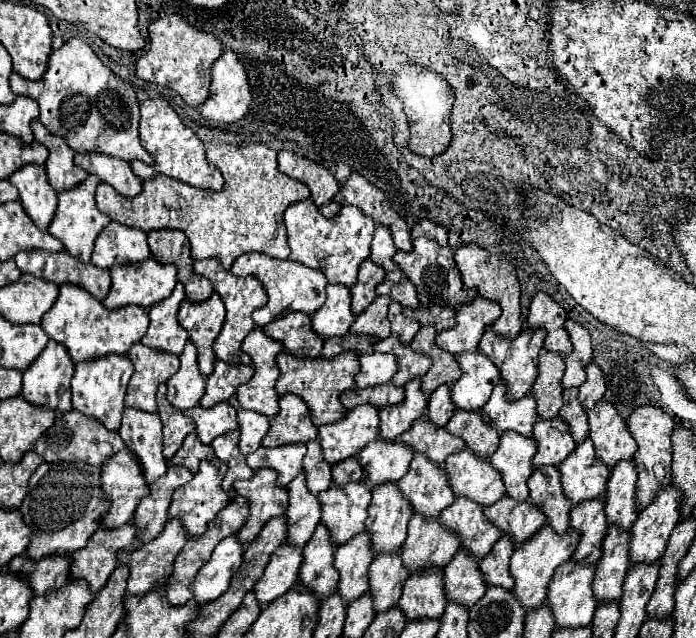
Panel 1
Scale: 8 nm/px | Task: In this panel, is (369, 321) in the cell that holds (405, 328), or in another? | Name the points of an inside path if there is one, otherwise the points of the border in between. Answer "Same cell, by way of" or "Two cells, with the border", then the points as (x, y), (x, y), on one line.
Two cells, with the border (391, 301), (388, 310), (388, 320), (391, 324), (391, 333)

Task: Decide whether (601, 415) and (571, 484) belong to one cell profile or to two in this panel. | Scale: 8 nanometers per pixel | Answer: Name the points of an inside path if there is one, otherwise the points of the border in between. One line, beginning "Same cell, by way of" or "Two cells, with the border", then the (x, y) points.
Two cells, with the border (589, 439), (592, 441), (592, 444), (594, 445), (596, 456), (600, 459), (600, 462), (602, 462), (602, 464), (605, 464), (609, 469), (611, 469)

